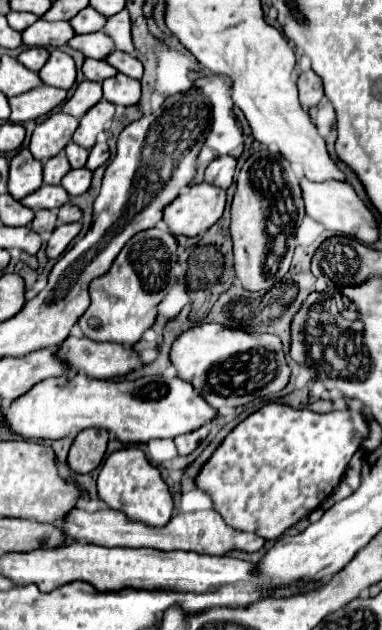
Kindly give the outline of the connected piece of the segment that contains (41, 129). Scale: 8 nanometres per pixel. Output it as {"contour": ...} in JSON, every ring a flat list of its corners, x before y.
{"contour":[[57,112,49,116,41,124,37,124,31,136,31,144,29,144,31,154,41,162,53,158,71,142,71,136,77,130,77,126,79,126,79,120,69,114]]}

